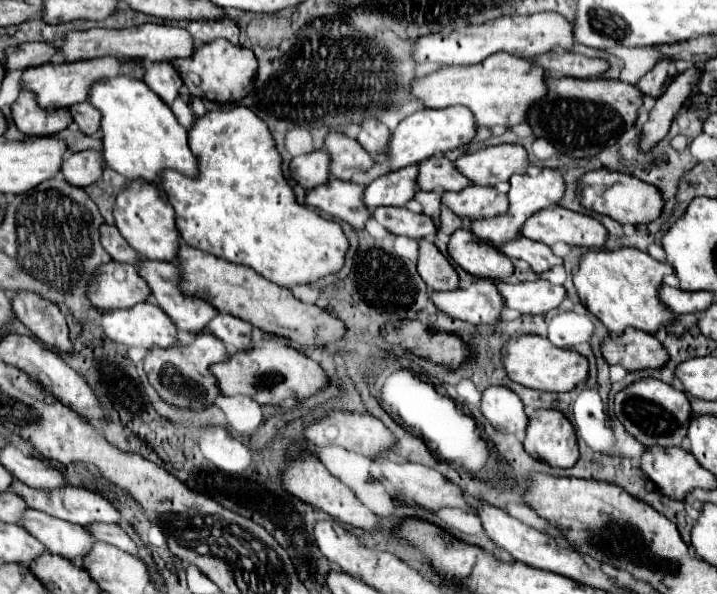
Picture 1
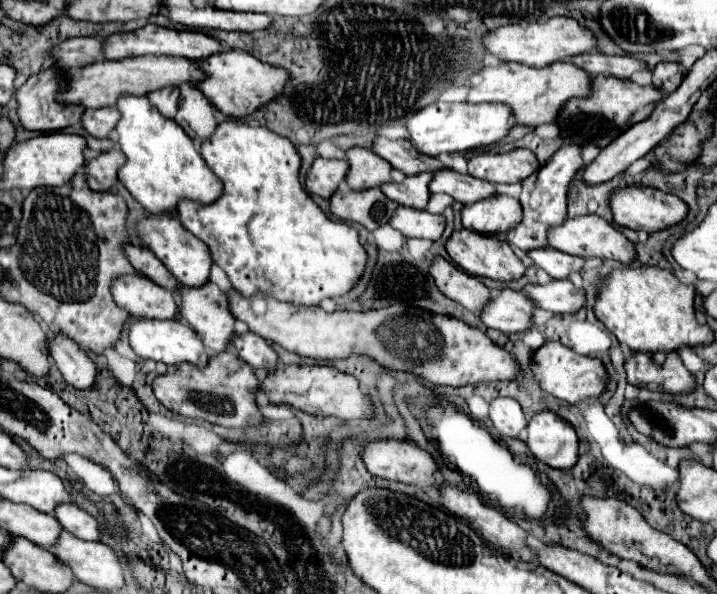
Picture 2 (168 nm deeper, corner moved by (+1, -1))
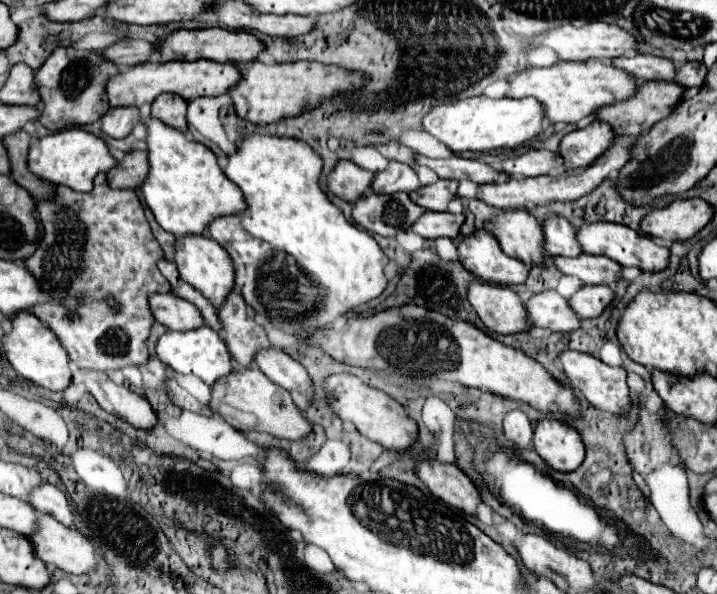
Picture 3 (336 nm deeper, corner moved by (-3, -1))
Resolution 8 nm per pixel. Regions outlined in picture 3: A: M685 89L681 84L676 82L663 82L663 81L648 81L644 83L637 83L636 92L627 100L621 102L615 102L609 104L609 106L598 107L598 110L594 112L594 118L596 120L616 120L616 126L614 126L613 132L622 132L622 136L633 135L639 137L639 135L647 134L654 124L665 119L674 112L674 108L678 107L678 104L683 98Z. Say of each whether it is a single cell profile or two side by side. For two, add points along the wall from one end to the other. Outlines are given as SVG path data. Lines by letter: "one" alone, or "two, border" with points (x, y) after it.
A: one

